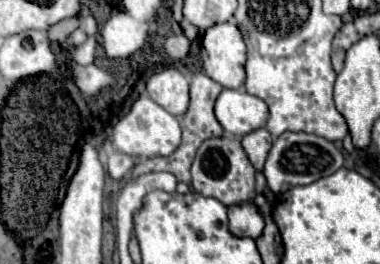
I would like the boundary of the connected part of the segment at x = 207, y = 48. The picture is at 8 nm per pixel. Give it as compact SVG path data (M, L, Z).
M220 23L202 35L204 71L222 87L240 89L244 85L246 45L236 25Z

